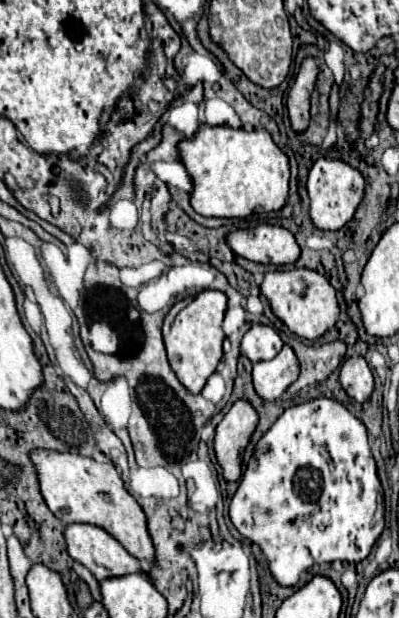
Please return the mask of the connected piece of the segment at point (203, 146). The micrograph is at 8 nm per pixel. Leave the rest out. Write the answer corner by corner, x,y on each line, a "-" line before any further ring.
201,125
195,139
179,145
181,161
193,179
191,205
205,217
245,219
253,213
279,211
289,197
289,157
275,145
265,129
245,131
231,127

